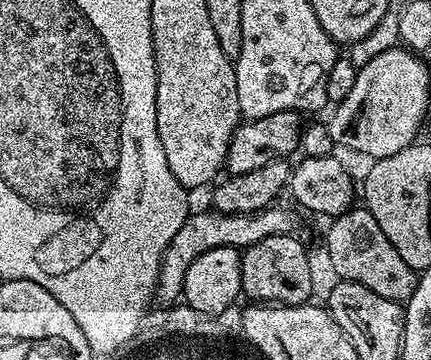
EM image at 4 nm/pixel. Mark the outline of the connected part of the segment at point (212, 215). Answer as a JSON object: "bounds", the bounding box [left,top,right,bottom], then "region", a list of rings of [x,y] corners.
{"bounds":[155,207,293,306],"region":[[[280,207],[264,208],[260,212],[253,212],[250,216],[222,214],[215,210],[193,211],[186,218],[186,222],[182,222],[178,234],[174,234],[174,238],[170,238],[170,246],[166,246],[164,257],[160,263],[160,273],[156,279],[155,299],[161,300],[164,306],[175,305],[178,297],[184,291],[184,279],[186,270],[190,270],[190,262],[194,262],[194,258],[206,254],[206,250],[218,250],[219,248],[243,250],[254,242],[262,242],[262,238],[291,233],[293,231],[292,216],[286,209]]]}

